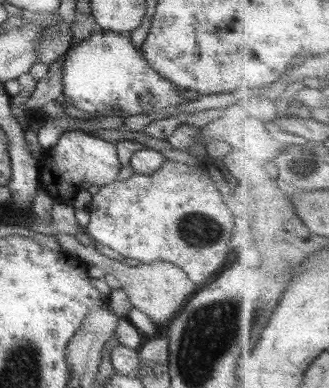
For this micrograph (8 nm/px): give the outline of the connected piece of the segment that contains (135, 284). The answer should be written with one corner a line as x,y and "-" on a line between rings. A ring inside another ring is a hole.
157,262
153,264
140,264
139,266
115,266
114,278
118,287
123,289
131,306
139,309
155,324
168,324
180,312
187,300
199,289
183,269
175,264
167,262

